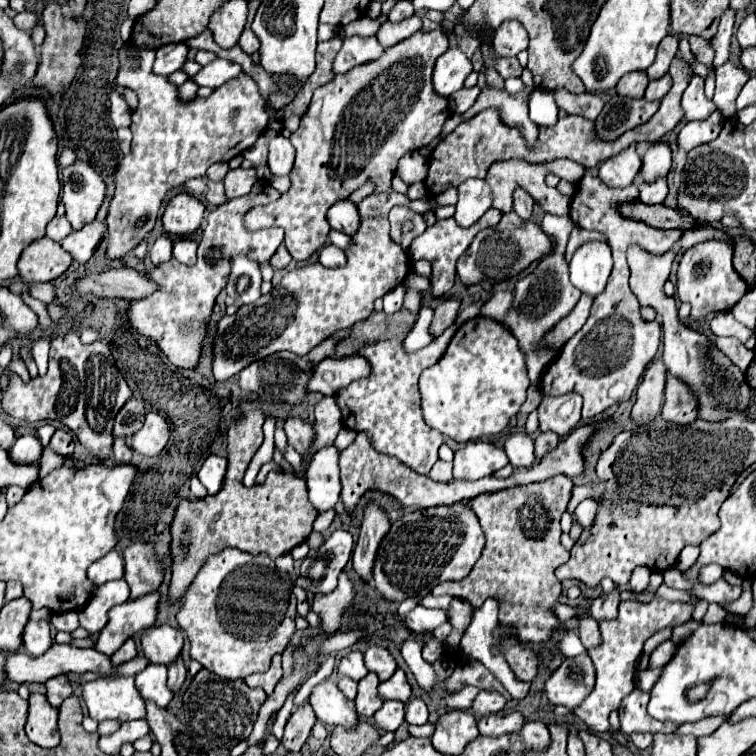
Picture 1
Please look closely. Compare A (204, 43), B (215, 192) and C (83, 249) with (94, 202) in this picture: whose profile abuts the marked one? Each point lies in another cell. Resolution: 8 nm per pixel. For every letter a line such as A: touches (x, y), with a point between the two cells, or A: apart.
A: apart
B: apart
C: touches (84, 225)

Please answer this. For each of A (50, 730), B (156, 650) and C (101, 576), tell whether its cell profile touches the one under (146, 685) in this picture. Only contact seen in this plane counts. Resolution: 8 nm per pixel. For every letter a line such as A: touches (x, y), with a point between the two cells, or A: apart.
A: apart
B: touches (159, 663)
C: apart

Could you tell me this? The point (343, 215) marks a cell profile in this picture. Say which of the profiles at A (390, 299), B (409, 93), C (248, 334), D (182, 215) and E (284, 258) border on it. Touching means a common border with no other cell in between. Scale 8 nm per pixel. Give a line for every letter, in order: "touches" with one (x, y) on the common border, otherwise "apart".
A: apart
B: touches (329, 208)
C: touches (358, 227)
D: apart
E: apart

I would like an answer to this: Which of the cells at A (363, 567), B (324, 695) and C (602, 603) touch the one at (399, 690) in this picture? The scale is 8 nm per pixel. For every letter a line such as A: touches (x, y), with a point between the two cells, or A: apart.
A: apart
B: apart
C: apart

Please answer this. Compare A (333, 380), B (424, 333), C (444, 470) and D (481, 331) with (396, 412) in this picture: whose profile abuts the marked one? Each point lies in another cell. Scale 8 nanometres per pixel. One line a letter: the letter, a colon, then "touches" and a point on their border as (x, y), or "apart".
A: touches (360, 377)
B: touches (416, 349)
C: touches (431, 466)
D: touches (419, 390)

